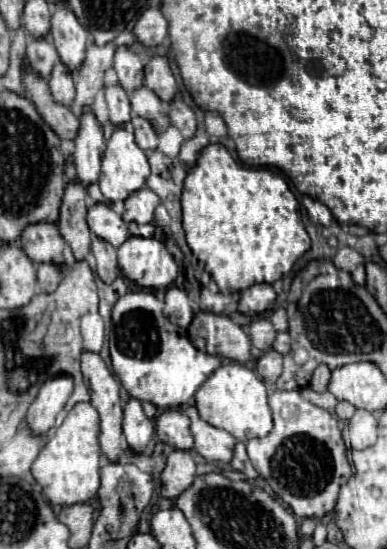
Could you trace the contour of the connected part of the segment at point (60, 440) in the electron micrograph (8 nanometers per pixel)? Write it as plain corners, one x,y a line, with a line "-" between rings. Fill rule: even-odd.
77,403
65,421
49,435
31,471
53,505
87,503
99,489
99,417
91,403

